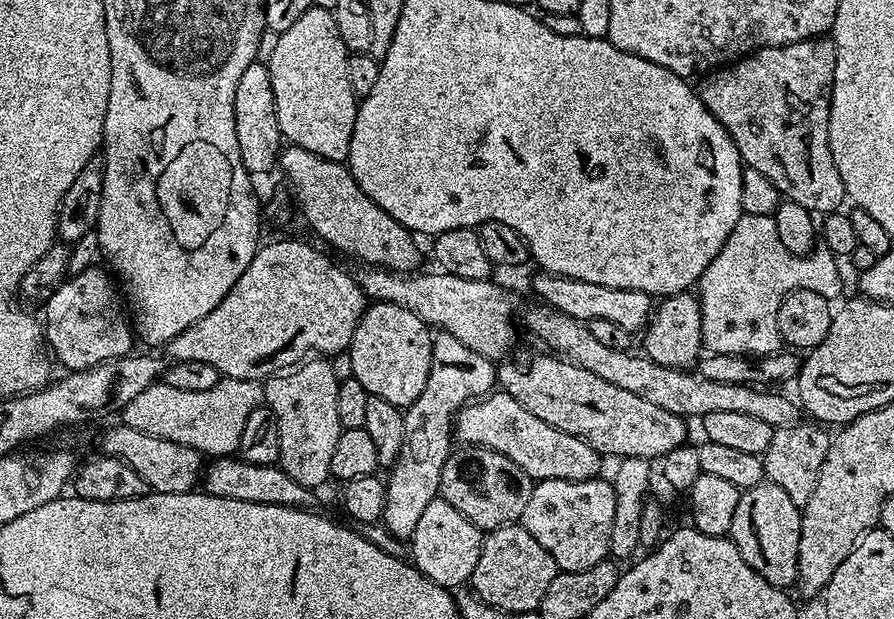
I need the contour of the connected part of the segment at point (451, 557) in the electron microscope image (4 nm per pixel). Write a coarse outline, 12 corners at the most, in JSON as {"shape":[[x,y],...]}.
{"shape":[[437,498],[410,537],[430,582],[471,581],[481,529]]}

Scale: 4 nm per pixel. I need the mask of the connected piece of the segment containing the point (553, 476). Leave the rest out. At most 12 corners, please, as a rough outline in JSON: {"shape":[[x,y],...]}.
{"shape":[[502,390],[454,416],[461,445],[533,482],[591,480],[602,457]]}

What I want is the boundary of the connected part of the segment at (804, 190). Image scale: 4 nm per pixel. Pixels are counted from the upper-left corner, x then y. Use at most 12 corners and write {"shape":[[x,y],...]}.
{"shape":[[836,44],[713,71],[698,95],[747,167],[813,214],[845,203]]}

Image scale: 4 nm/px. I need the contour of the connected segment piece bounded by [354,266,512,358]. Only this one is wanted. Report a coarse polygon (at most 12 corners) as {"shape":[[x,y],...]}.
{"shape":[[364,266],[365,297],[409,308],[478,354],[512,340],[491,279]]}

